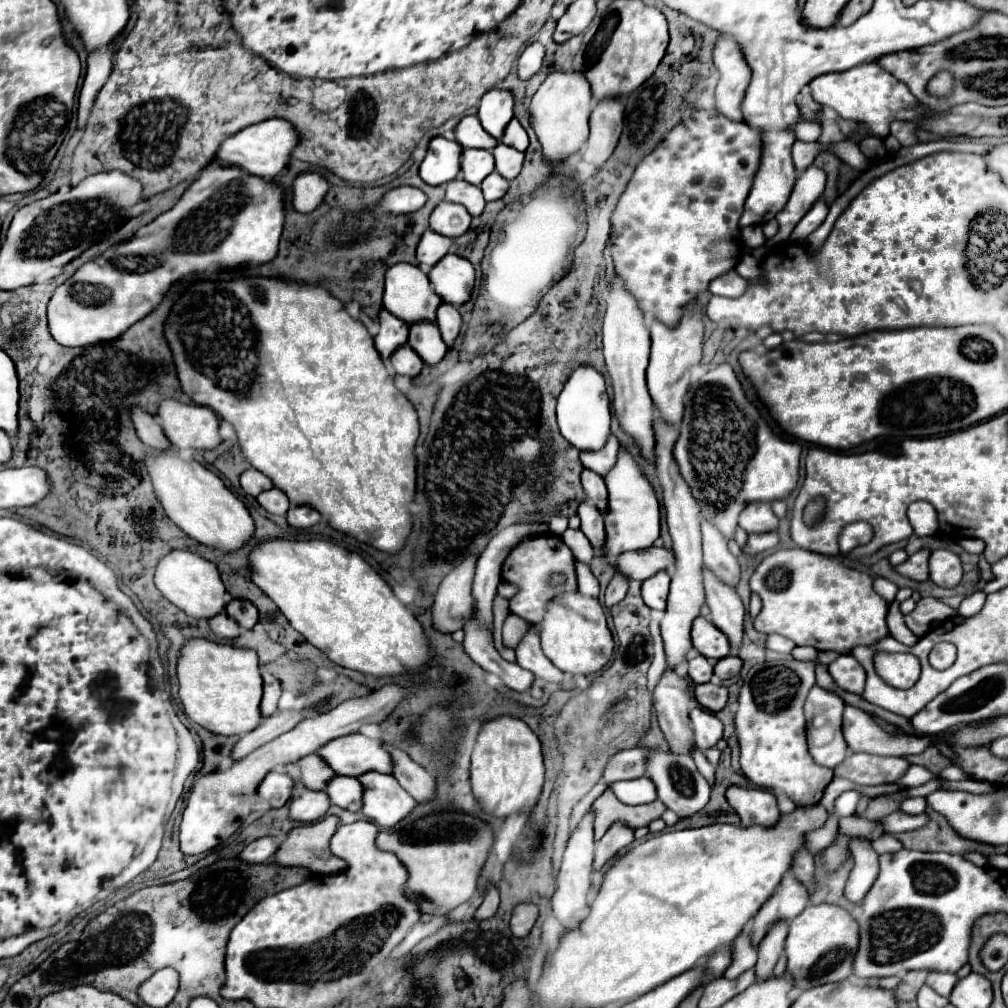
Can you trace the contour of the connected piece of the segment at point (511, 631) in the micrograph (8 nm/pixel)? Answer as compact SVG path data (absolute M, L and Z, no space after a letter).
M509 614L503 624L503 646L515 648L525 630L527 630L527 622L523 618L517 618L515 614Z

